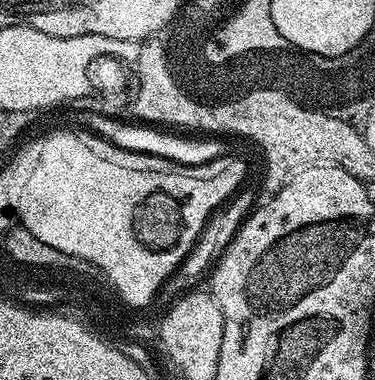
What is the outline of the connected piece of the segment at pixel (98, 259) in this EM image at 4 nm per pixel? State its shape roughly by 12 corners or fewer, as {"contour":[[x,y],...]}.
{"contour":[[57,131],[19,213],[139,311],[246,184],[129,173]]}

